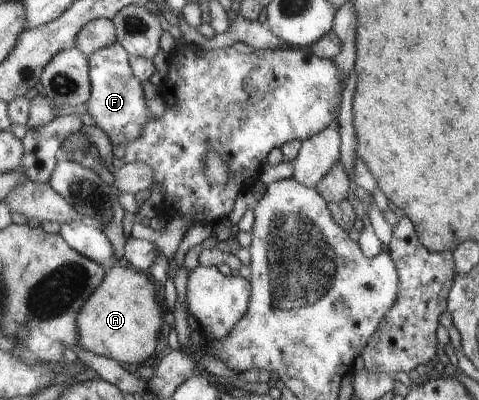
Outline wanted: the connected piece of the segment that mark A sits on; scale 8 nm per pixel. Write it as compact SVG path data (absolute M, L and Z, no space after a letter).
M115 264L105 274L101 286L94 290L81 312L78 313L77 327L81 336L79 345L83 350L90 351L94 355L117 360L123 366L132 369L141 366L146 358L152 356L156 346L159 346L158 334L160 334L160 326L162 326L162 310L156 304L154 290L156 288L154 288L152 280L148 276L144 276L144 272Z

